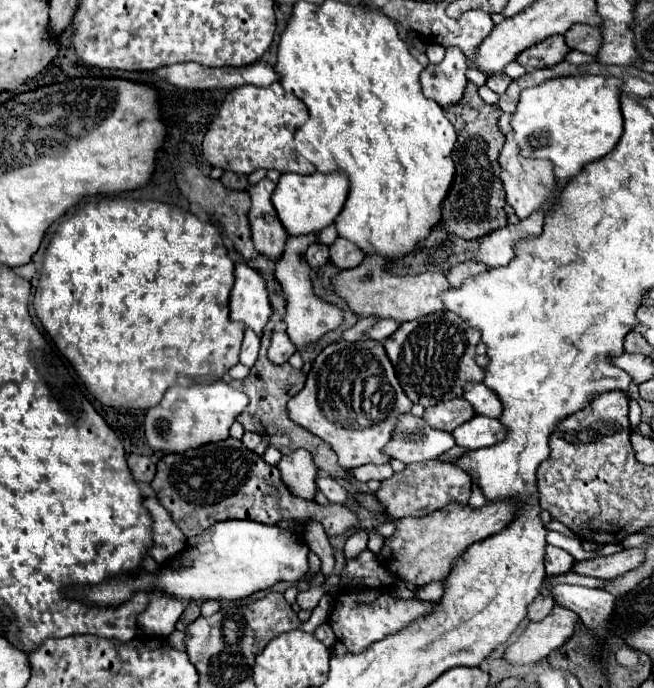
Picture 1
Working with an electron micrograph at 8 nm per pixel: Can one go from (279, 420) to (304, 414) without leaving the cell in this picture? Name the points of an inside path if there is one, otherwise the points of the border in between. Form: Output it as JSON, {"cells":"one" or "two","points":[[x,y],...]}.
{"cells":"two","points":[[306,375],[306,383],[303,390],[288,402],[289,417],[297,425],[308,429],[317,437],[329,443],[338,458]]}

